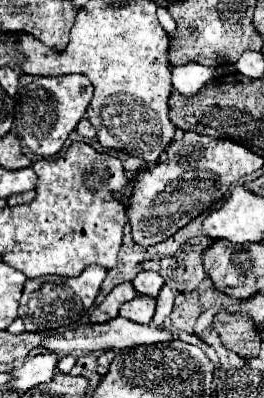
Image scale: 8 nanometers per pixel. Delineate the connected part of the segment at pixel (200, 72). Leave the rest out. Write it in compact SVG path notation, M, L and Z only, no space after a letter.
M181 64L171 70L173 88L179 92L187 92L187 86L201 86L201 82L209 82L209 68L203 64Z

